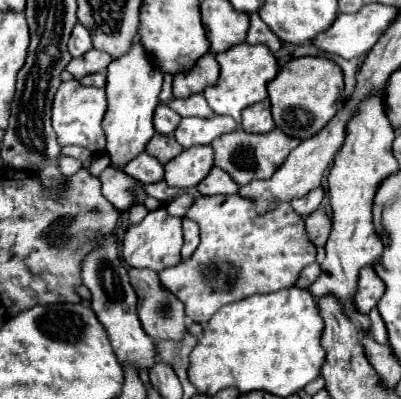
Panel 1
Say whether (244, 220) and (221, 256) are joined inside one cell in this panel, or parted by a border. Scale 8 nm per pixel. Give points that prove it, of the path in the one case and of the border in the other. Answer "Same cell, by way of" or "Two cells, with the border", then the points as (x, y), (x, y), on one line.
Same cell, by way of (234, 236)

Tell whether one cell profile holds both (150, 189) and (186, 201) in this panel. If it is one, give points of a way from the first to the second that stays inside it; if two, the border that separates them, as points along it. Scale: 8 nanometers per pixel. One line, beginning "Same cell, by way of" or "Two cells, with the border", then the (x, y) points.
Two cells, with the border (164, 204), (170, 203), (174, 198), (176, 198), (176, 196), (179, 196), (179, 193), (181, 191)

